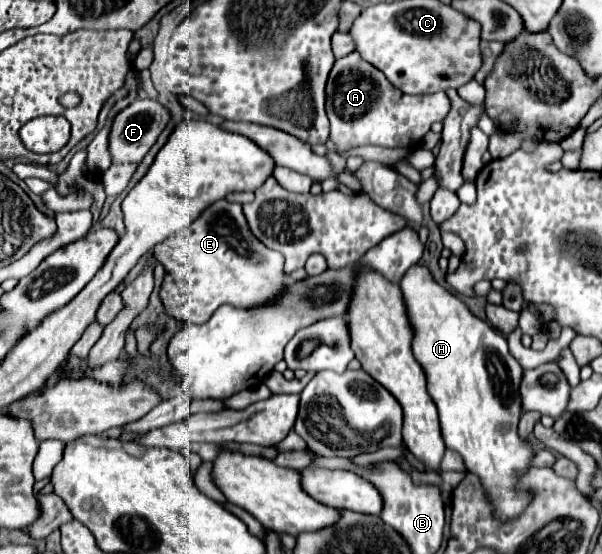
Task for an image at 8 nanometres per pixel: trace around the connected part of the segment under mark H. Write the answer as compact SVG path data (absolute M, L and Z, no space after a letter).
M412 267L412 271L408 271L408 275L400 281L400 287L404 291L404 301L408 303L408 317L414 321L412 327L416 327L416 343L412 351L416 351L416 359L420 359L420 365L428 375L428 393L438 407L446 447L464 459L468 473L478 475L486 501L492 507L492 515L500 523L518 519L534 499L534 489L520 489L518 483L532 467L532 459L536 455L534 443L518 435L518 419L522 415L520 383L524 369L510 355L506 337L502 337L490 323L474 317L458 297L432 279L426 267Z

